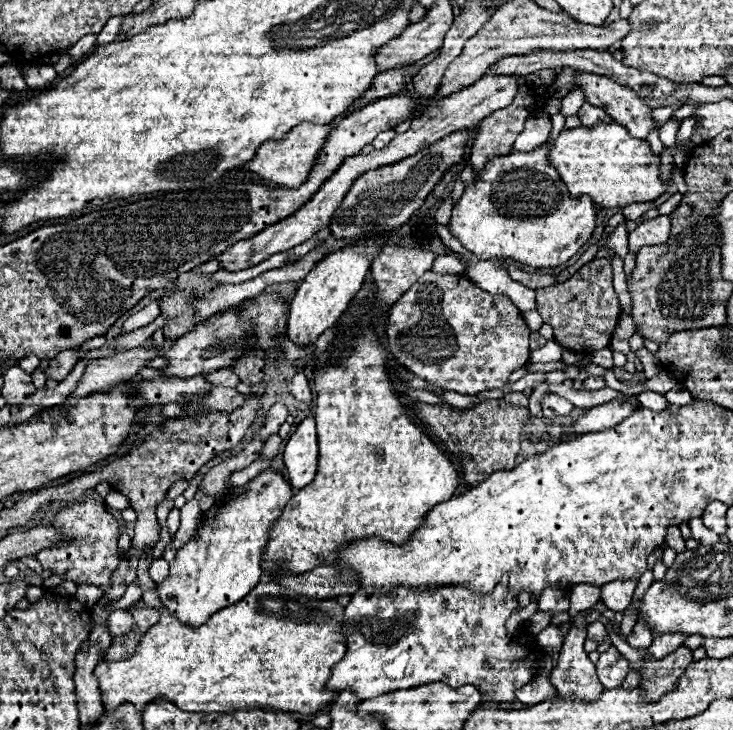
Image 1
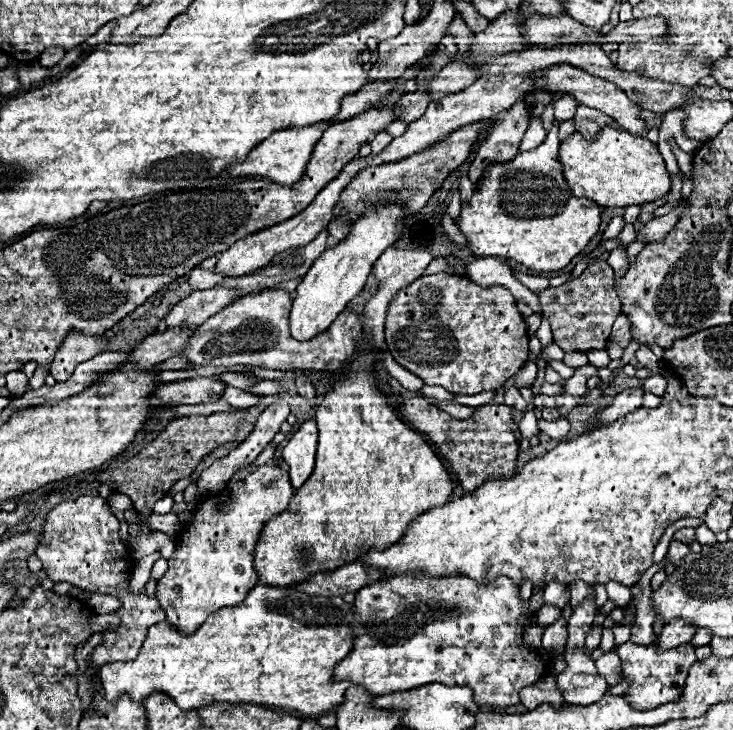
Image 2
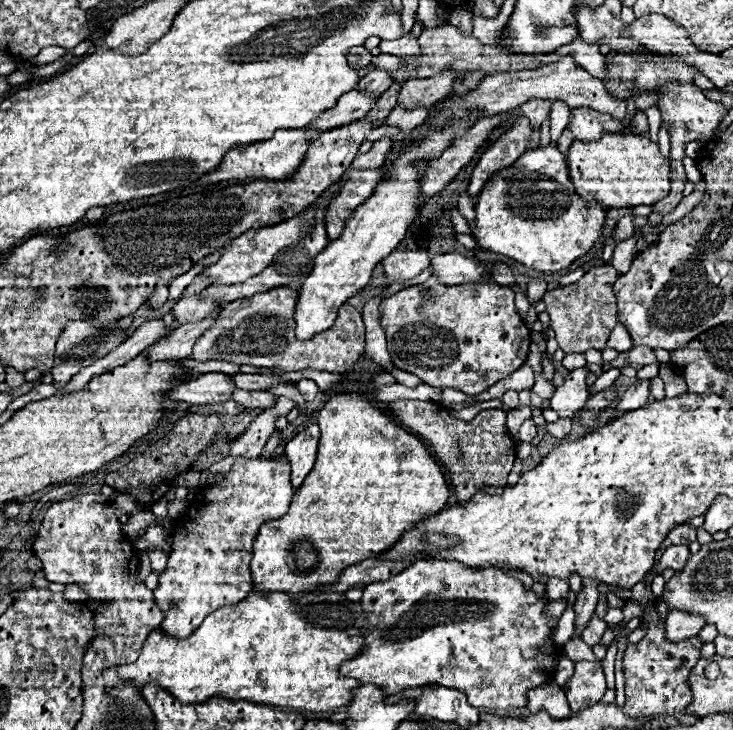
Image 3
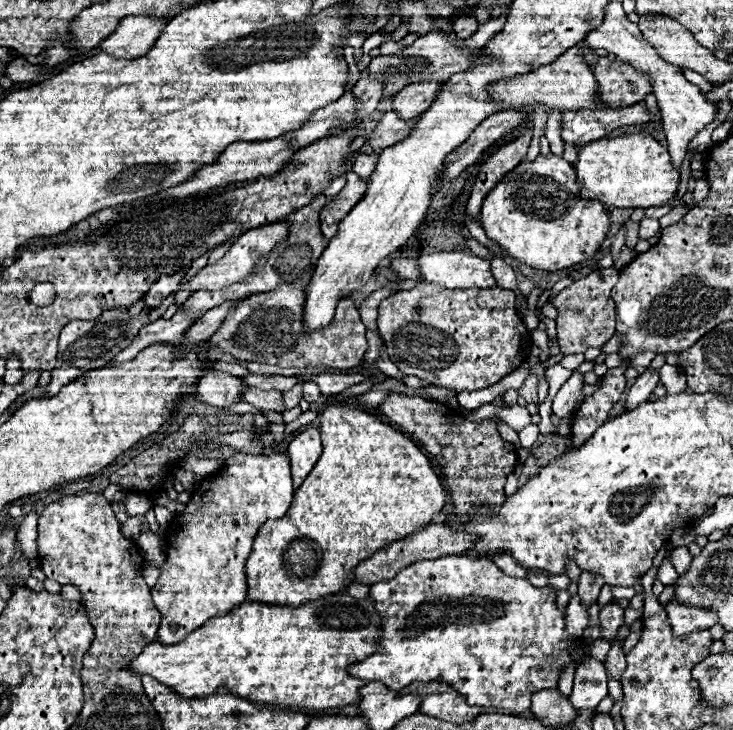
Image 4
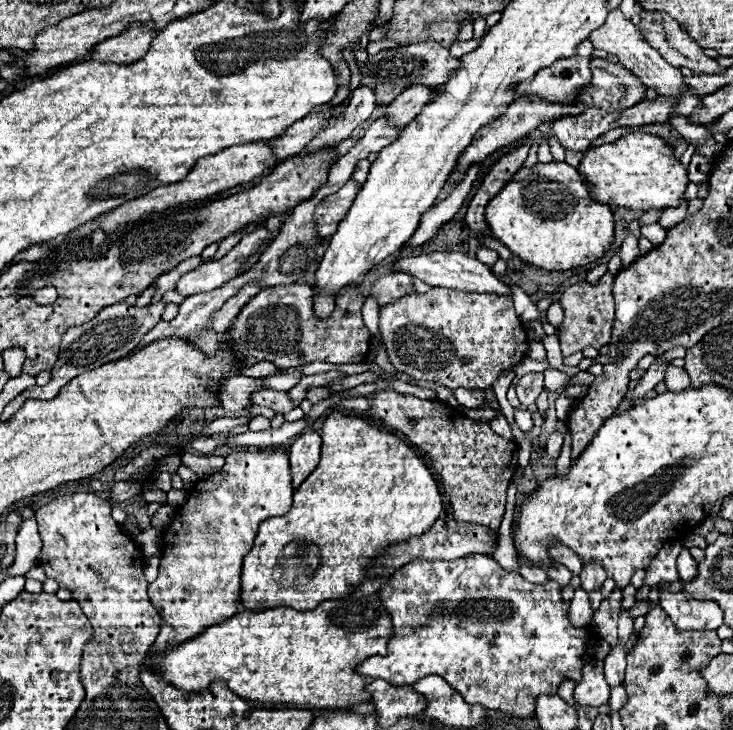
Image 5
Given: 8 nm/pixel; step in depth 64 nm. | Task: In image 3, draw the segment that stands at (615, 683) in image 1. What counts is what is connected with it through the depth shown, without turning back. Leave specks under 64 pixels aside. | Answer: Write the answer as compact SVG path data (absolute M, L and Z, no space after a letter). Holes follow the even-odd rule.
M580 637L569 640L564 645L563 652L567 658L570 658L574 662L580 660L602 662L602 660L598 660L594 656L592 648L584 643Z

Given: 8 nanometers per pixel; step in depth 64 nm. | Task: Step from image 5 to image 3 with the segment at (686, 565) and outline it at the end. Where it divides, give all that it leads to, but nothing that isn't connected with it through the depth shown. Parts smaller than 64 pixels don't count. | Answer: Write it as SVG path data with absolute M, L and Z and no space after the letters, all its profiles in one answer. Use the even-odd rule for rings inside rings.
M670 546L670 548L662 554L662 560L660 560L660 564L656 566L656 572L662 572L664 568L674 568L674 570L678 572L680 568L684 568L688 556L690 556L690 552L688 552L686 546Z

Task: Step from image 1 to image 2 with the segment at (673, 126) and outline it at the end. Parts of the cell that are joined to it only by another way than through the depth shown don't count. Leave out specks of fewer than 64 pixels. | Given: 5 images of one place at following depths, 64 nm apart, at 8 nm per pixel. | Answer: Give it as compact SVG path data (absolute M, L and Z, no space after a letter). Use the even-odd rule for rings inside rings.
M670 138L670 146L672 146L672 152L674 152L676 160L678 160L680 170L682 170L686 176L692 176L692 156L690 156L690 154L686 154L686 152L682 152L682 150L676 146L674 138Z

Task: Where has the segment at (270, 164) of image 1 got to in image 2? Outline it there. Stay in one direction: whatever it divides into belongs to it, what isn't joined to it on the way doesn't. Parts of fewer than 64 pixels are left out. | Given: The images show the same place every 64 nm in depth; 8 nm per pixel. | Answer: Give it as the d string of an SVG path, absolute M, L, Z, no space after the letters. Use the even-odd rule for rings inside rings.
M304 126L304 128L288 128L288 130L274 132L268 140L264 140L256 148L252 148L252 152L244 160L234 162L228 168L224 168L224 172L220 172L220 176L264 176L278 184L294 184L302 178L308 158L312 154L316 142L320 140L322 132L324 132L322 126Z

